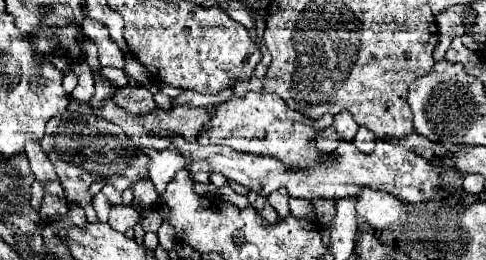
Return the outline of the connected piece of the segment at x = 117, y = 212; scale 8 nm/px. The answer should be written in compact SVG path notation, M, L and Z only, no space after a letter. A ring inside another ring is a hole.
M113 206L111 208L111 216L109 216L109 224L113 230L117 232L127 232L137 224L139 212L133 206Z

